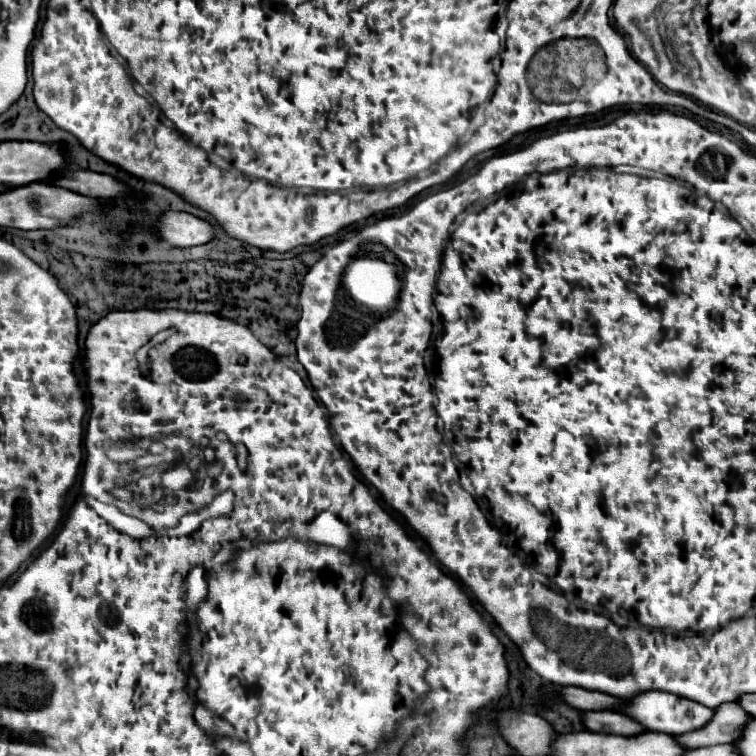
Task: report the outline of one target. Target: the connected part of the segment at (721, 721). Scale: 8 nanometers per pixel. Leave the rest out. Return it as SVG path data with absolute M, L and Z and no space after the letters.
M722 703L718 709L714 709L714 719L706 723L706 727L700 727L698 731L688 731L686 735L674 735L682 747L706 747L706 745L718 745L718 743L734 743L742 735L742 725L750 719L746 711L742 711L736 703Z

